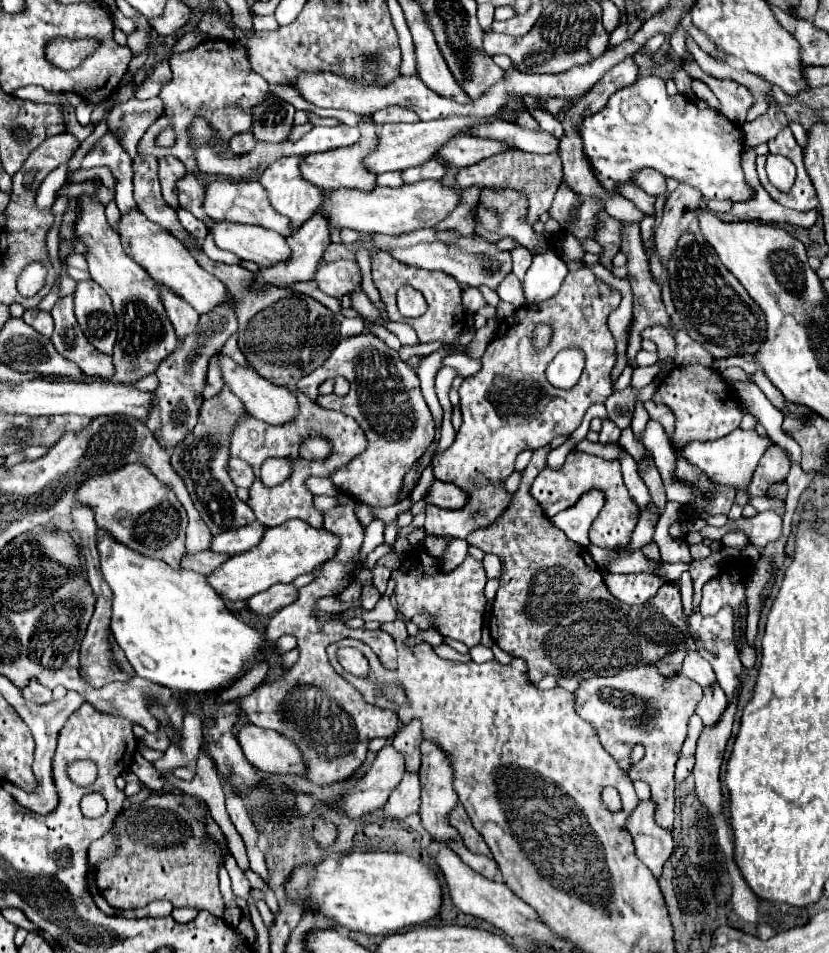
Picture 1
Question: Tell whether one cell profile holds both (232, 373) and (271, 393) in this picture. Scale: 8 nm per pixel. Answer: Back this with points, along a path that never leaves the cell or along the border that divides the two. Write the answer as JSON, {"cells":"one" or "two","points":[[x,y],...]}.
{"cells":"one","points":[[251,383]]}

